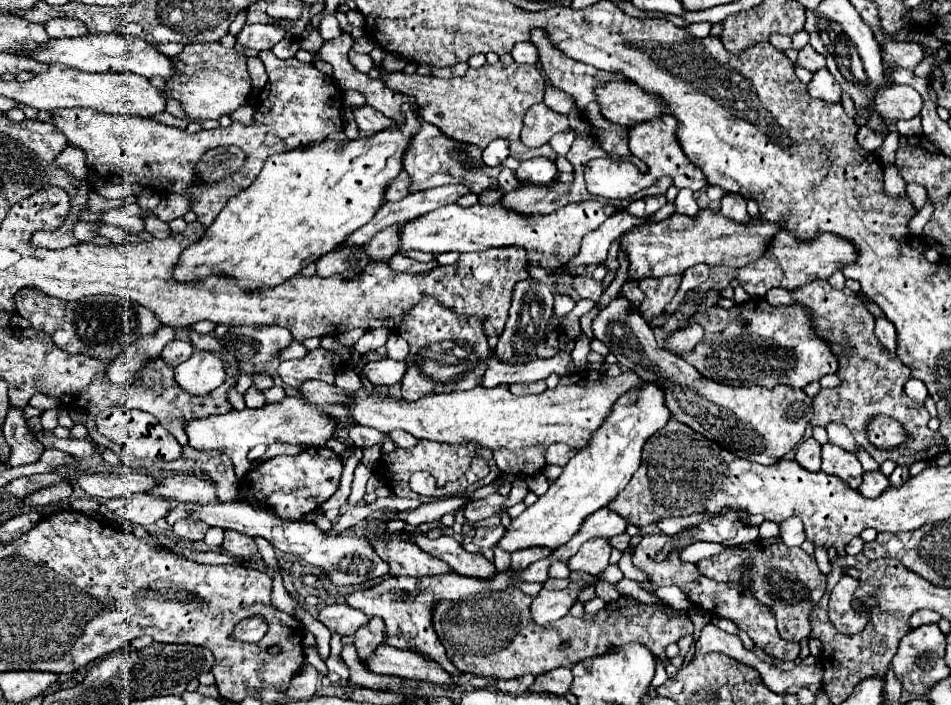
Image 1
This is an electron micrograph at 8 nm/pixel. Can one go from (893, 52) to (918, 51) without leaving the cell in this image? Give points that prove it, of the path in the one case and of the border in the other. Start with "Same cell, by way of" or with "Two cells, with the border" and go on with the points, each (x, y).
Same cell, by way of (905, 50)

